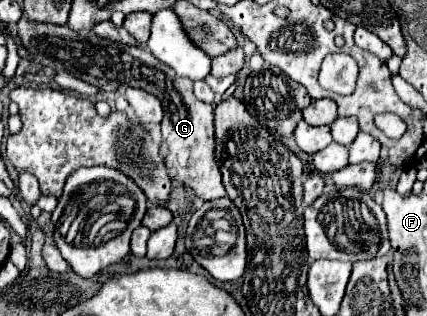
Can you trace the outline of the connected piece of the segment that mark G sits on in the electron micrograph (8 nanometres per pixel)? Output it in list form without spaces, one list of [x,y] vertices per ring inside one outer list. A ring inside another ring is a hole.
[[[25,18],[17,22],[17,34],[27,52],[31,54],[31,58],[41,66],[49,66],[53,70],[65,68],[75,78],[93,84],[105,92],[131,86],[155,94],[165,108],[163,142],[169,148],[165,162],[169,168],[175,168],[175,180],[191,188],[195,196],[205,202],[225,196],[225,188],[221,184],[221,172],[213,154],[215,152],[213,108],[195,98],[193,82],[189,82],[189,78],[179,78],[147,48],[111,42],[107,38],[93,34],[91,30],[73,32],[69,26],[43,24]]]

